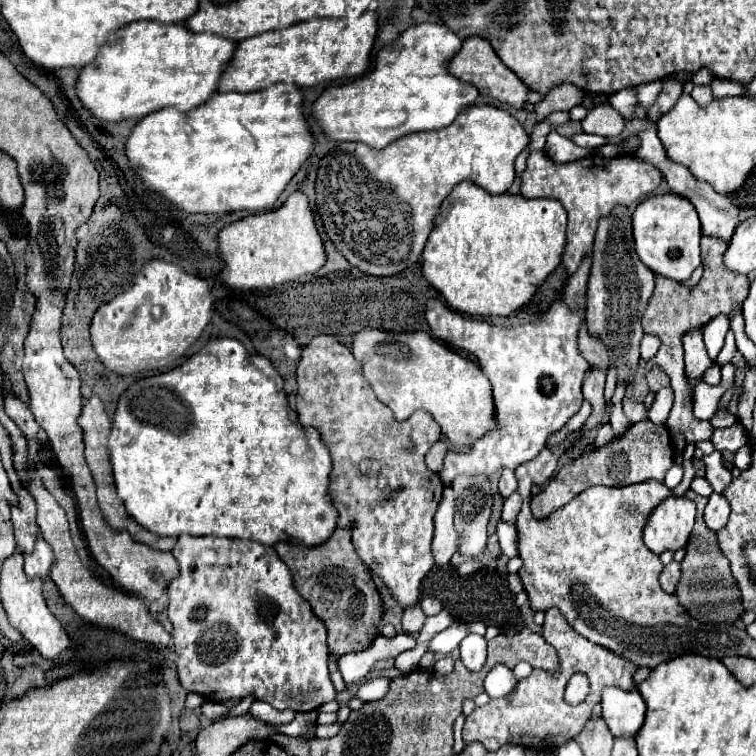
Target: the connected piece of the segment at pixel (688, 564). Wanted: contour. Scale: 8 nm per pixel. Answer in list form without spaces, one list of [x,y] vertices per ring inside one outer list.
[[[688,491],[686,497],[696,503],[698,513],[696,513],[694,531],[692,531],[692,535],[688,539],[688,545],[686,545],[686,557],[682,561],[682,579],[676,587],[676,597],[678,597],[680,605],[700,623],[732,625],[744,613],[742,599],[740,599],[742,593],[740,593],[736,581],[730,573],[728,559],[722,555],[722,551],[716,543],[716,533],[712,529],[708,529],[704,519],[702,519],[702,511],[708,503],[708,497],[702,497],[694,491]]]

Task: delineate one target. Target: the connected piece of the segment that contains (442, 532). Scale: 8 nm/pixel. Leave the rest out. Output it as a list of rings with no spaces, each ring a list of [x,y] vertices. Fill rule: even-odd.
[[[444,488],[440,507],[438,507],[436,517],[434,517],[436,531],[434,531],[432,551],[434,551],[436,565],[446,565],[452,559],[452,555],[458,551],[458,535],[456,535],[453,523],[454,505],[452,488]]]

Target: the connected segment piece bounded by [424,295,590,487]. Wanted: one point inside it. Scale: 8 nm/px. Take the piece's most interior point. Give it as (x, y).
(515, 359)

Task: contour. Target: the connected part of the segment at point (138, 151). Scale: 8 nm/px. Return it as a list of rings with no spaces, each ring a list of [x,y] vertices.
[[[276,83],[254,93],[216,93],[206,105],[186,113],[174,107],[160,109],[140,119],[132,129],[126,155],[148,189],[158,191],[188,213],[272,209],[290,179],[314,151],[314,137],[302,103],[304,95],[298,85]]]

